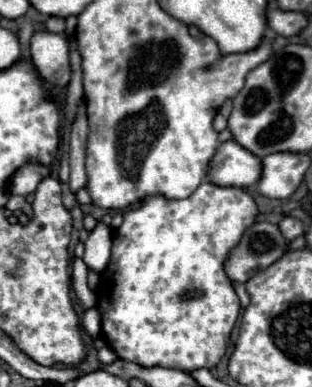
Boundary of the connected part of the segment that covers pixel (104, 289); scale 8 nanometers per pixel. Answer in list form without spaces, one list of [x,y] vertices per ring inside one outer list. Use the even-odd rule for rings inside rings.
[[[203,181],[193,195],[189,195],[187,199],[165,199],[161,195],[155,197],[147,197],[141,201],[139,207],[129,209],[123,215],[123,223],[119,229],[115,229],[113,233],[113,253],[111,253],[111,261],[107,265],[107,269],[101,273],[101,283],[97,287],[97,297],[99,299],[99,309],[101,309],[101,335],[103,339],[111,345],[111,349],[117,353],[119,359],[143,365],[143,367],[171,367],[171,369],[181,369],[181,371],[193,371],[193,369],[211,369],[219,363],[219,359],[223,357],[225,349],[227,349],[227,339],[231,335],[231,329],[235,327],[235,321],[239,317],[239,299],[235,295],[233,283],[227,277],[225,269],[223,269],[223,261],[227,259],[229,251],[239,243],[241,235],[245,233],[245,229],[249,229],[255,223],[257,217],[257,205],[251,199],[251,195],[243,189],[237,187],[217,187],[209,181]]]

